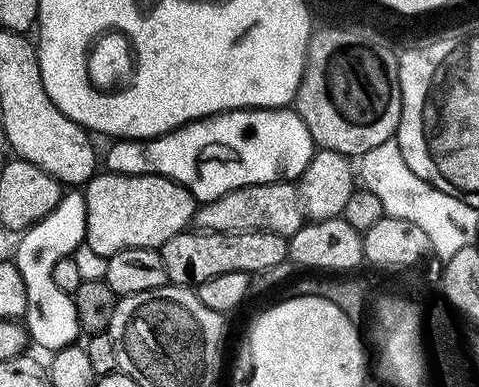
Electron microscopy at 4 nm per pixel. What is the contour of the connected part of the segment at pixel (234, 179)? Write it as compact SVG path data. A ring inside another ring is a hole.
M274 107L222 111L156 139L116 139L113 144L108 151L109 172L165 175L183 185L200 203L209 203L251 183L299 180L314 154L310 133L295 110Z

